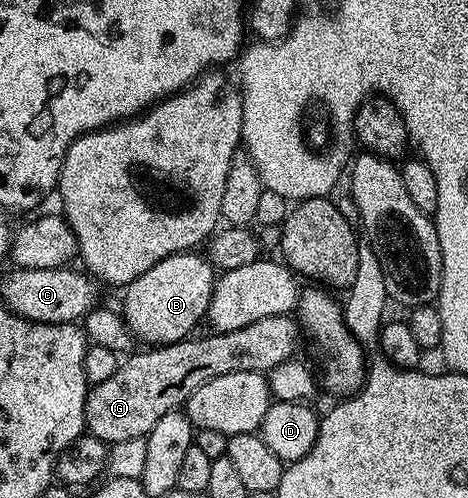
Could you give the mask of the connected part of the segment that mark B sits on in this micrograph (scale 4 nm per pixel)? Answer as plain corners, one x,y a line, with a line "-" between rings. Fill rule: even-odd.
181,251
178,255
164,257
148,273
140,273
136,281
127,283
126,296
122,299
120,314
130,326
135,340
146,345
166,347
187,338
190,331
206,318
206,310
212,299
216,269
200,253

